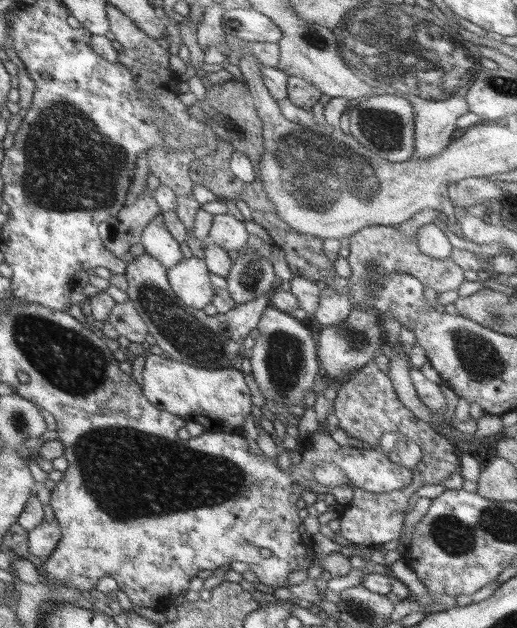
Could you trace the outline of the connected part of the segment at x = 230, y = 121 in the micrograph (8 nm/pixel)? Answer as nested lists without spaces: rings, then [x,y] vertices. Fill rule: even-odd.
[[[232,78],[224,84],[216,84],[210,86],[204,92],[204,100],[196,100],[192,102],[192,106],[188,106],[188,116],[206,124],[216,138],[222,142],[222,146],[232,146],[234,152],[242,152],[252,164],[254,168],[258,168],[258,158],[262,158],[264,152],[264,138],[262,138],[262,120],[254,110],[254,102],[246,90],[246,84]]]

